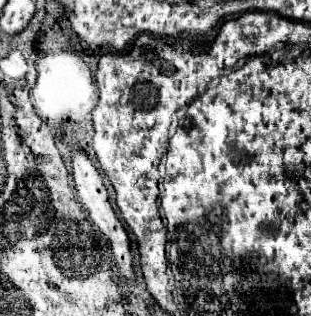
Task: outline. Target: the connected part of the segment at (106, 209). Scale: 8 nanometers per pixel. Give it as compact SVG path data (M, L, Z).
M76 150L74 152L74 160L72 160L72 168L74 168L74 184L76 184L76 198L78 202L84 206L84 210L88 212L88 218L106 234L106 238L110 240L112 244L112 254L114 254L114 260L116 260L116 266L118 270L128 278L128 280L134 280L134 272L132 272L132 254L130 254L130 240L128 240L128 234L122 226L122 222L116 218L110 202L108 202L108 192L104 188L104 182L102 182L102 176L100 172L94 168L94 164L88 160L88 156L82 152L82 150Z

